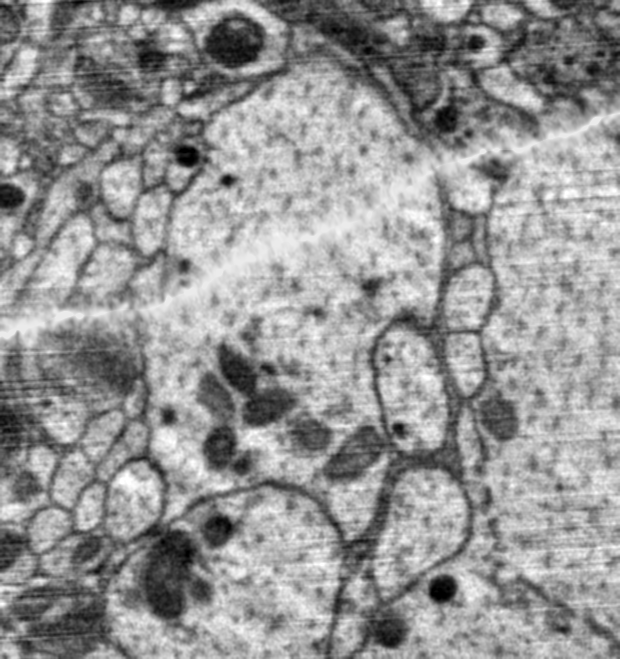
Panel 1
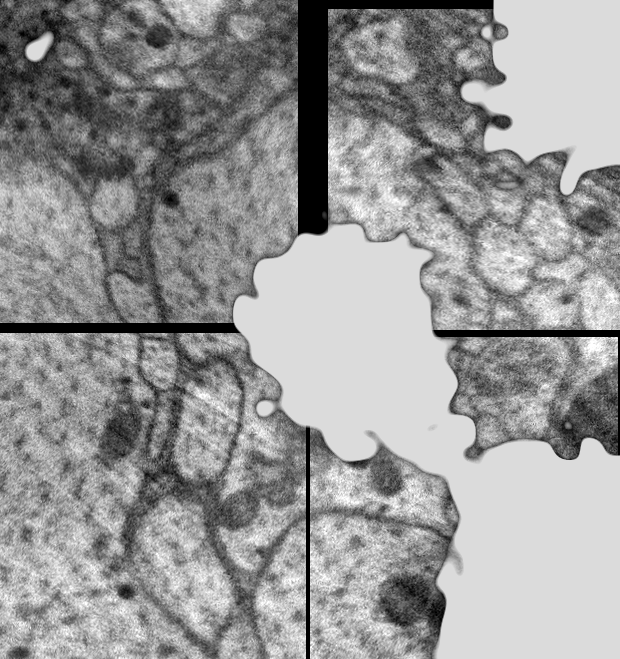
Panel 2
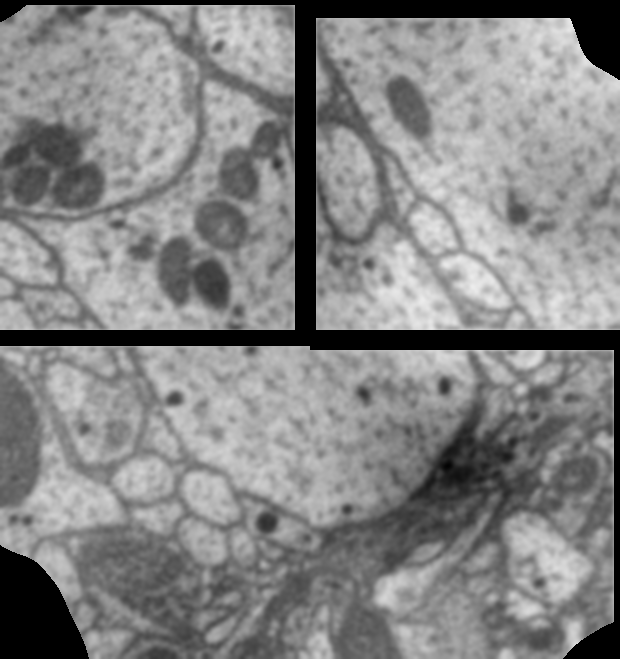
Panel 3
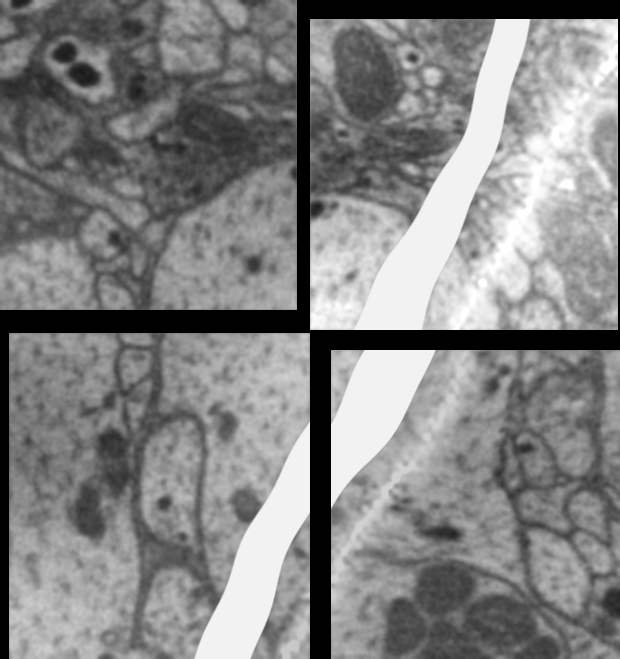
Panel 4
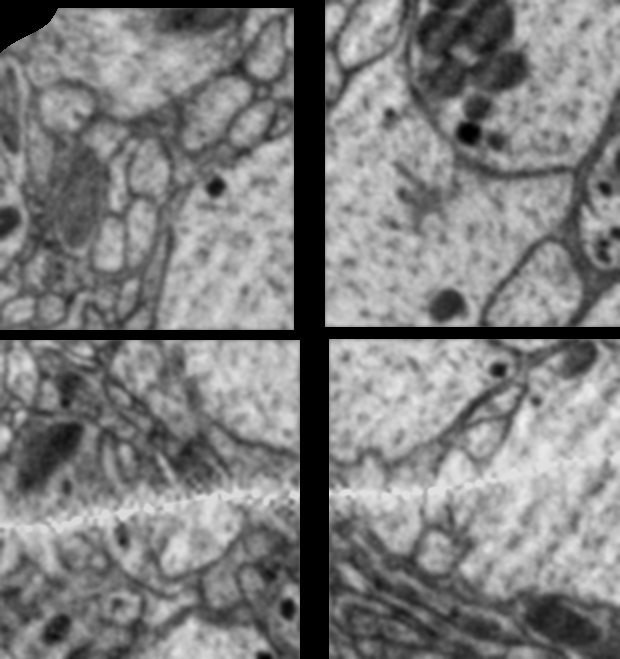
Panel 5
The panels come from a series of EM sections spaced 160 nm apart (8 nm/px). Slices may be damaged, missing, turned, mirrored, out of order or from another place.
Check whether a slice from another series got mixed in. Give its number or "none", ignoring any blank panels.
none

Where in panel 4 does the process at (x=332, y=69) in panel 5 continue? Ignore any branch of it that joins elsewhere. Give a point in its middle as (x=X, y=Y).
(x=544, y=508)

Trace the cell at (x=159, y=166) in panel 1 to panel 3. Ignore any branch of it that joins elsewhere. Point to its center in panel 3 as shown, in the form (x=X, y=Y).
(x=242, y=550)

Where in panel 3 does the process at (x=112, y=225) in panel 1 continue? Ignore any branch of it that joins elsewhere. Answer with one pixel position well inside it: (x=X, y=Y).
(x=161, y=516)

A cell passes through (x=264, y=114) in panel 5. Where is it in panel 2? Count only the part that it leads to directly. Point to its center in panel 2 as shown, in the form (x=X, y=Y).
(x=489, y=434)

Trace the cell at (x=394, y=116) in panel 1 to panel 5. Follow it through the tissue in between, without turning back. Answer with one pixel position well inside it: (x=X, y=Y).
(x=333, y=292)

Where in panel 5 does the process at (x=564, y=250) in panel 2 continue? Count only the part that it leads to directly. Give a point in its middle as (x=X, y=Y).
(x=107, y=254)

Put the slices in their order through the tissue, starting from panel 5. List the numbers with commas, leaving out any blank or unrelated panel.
5, 4, 3, 2, 1

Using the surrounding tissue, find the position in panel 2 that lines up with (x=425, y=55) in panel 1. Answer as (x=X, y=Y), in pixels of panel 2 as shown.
(x=198, y=35)

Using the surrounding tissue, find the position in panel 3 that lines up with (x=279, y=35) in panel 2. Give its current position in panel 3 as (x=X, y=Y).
(x=472, y=575)

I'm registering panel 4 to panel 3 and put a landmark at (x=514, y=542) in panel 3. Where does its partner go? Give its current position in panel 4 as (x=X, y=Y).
(x=193, y=19)

